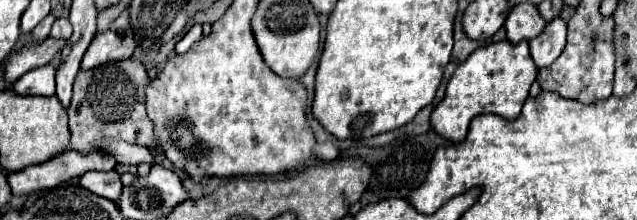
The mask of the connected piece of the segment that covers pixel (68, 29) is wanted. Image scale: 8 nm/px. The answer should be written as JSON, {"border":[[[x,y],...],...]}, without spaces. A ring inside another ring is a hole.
{"border":[[[58,17],[58,19],[54,21],[54,25],[52,25],[52,33],[50,33],[50,35],[56,37],[56,39],[68,39],[68,37],[72,35],[72,25],[70,25],[70,21]]]}

